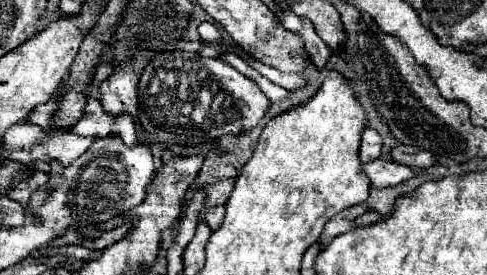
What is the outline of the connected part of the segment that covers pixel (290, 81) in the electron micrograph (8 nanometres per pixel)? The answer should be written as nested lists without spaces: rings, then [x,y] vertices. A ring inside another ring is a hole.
[[[254,61],[252,67],[254,67],[260,75],[264,75],[264,77],[270,79],[272,83],[276,83],[276,85],[288,89],[288,91],[302,89],[302,87],[306,87],[306,83],[308,83],[308,79],[306,79],[304,75],[300,75],[300,73],[282,73],[282,71],[278,71],[278,69],[274,69],[274,67],[266,65],[266,63],[260,63],[260,61]]]

